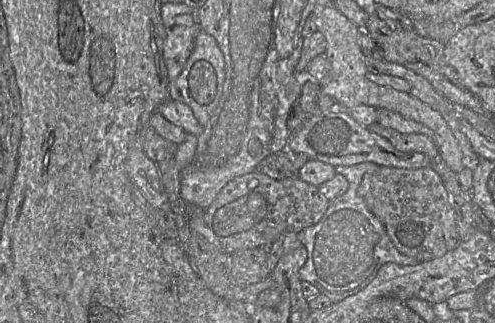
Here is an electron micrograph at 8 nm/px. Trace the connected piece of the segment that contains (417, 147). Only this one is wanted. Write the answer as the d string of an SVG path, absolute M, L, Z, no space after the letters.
M375 122L367 127L370 131L388 139L400 152L421 152L429 159L439 154L438 146L430 137L419 133L401 133Z

